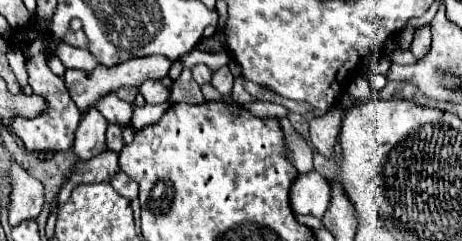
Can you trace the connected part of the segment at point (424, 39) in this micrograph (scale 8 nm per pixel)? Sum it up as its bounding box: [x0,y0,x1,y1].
[409,26,431,58]

